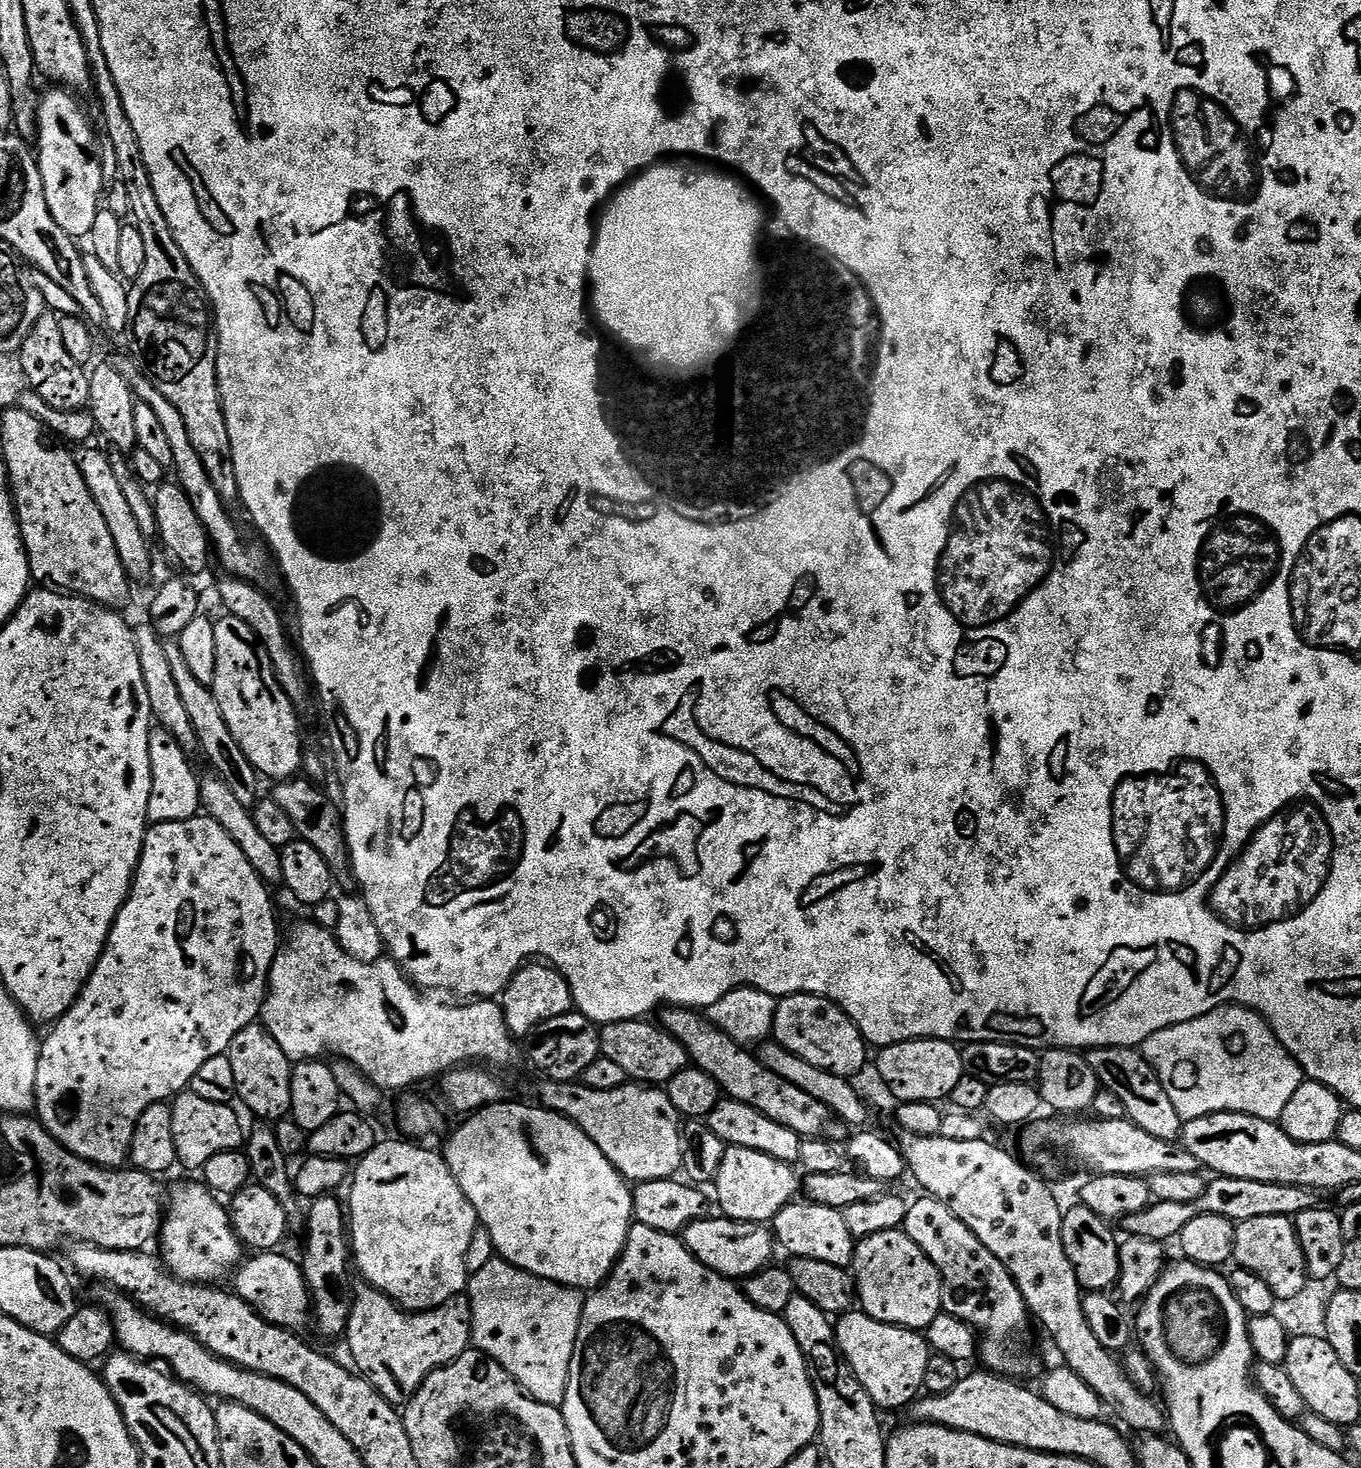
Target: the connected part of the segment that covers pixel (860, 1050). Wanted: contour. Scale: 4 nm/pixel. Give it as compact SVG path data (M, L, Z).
M799 992L796 996L783 997L777 1003L772 1030L775 1043L835 1076L856 1078L868 1060L870 1048L858 1026L825 996Z

